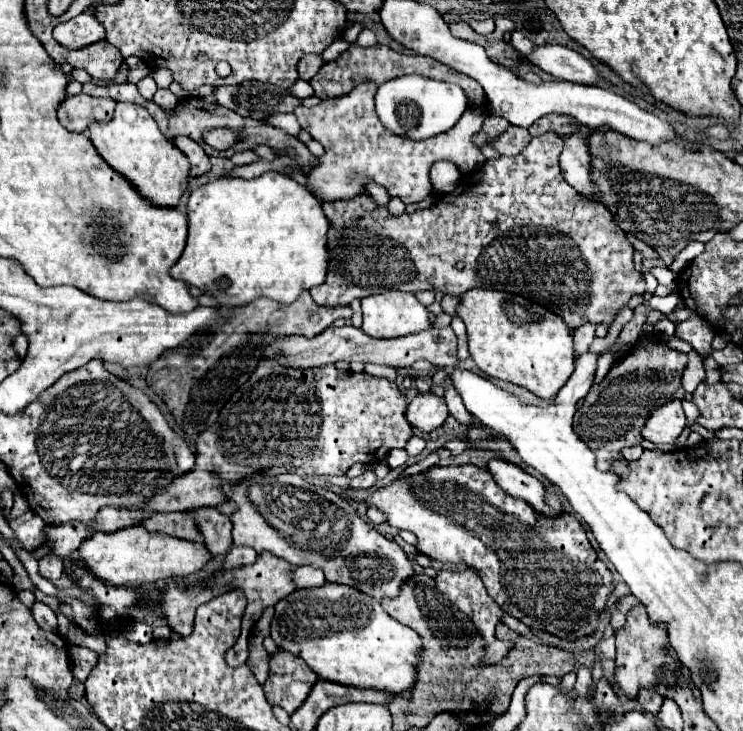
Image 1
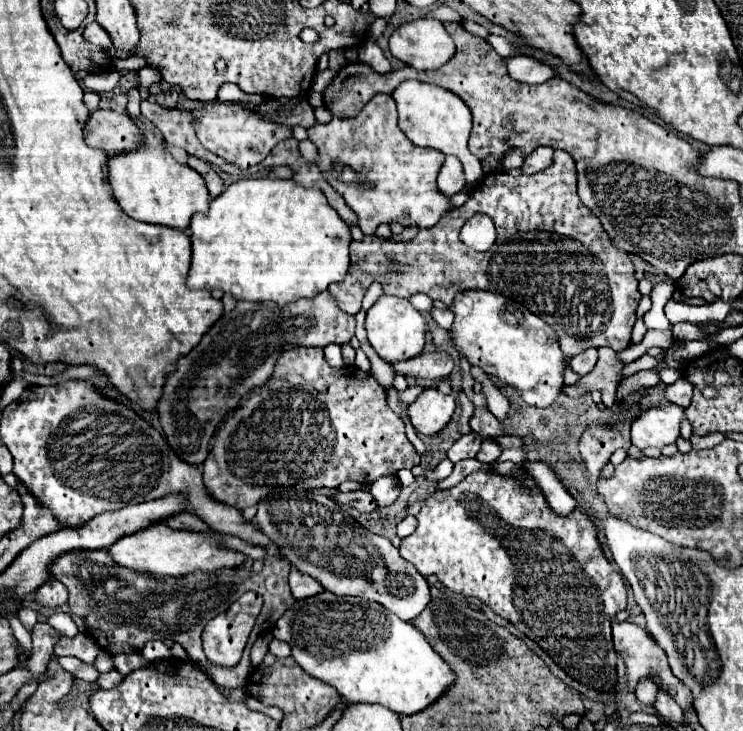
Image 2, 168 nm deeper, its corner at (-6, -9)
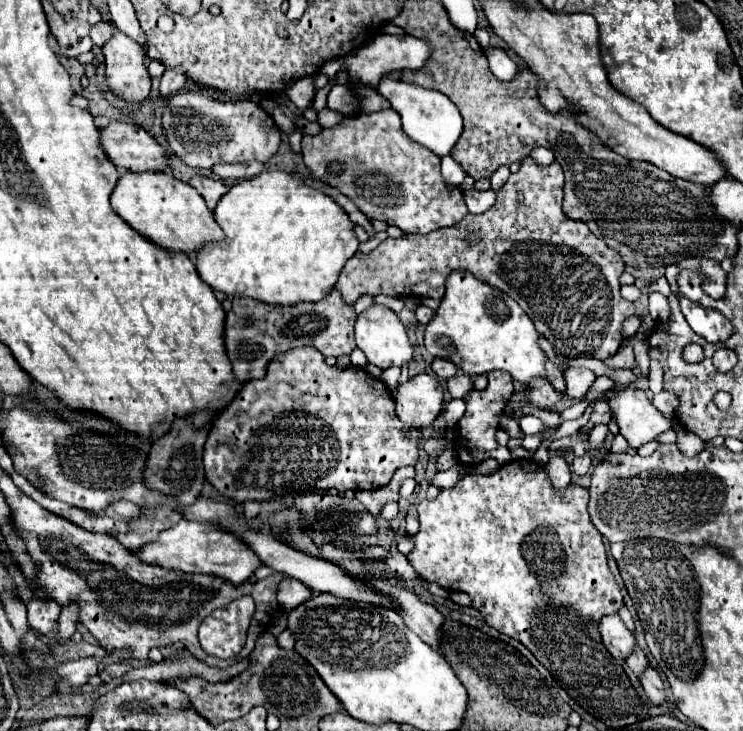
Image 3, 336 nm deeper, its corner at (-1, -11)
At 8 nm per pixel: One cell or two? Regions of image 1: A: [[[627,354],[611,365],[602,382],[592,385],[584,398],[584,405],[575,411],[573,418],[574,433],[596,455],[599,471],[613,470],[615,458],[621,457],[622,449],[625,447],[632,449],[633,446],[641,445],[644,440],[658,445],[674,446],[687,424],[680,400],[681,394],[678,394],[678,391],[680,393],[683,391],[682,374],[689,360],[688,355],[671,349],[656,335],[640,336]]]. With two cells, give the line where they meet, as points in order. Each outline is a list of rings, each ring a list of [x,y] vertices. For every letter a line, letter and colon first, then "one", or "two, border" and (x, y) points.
A: two, border (679, 398), (674, 397), (656, 408), (649, 415), (640, 431), (644, 439)

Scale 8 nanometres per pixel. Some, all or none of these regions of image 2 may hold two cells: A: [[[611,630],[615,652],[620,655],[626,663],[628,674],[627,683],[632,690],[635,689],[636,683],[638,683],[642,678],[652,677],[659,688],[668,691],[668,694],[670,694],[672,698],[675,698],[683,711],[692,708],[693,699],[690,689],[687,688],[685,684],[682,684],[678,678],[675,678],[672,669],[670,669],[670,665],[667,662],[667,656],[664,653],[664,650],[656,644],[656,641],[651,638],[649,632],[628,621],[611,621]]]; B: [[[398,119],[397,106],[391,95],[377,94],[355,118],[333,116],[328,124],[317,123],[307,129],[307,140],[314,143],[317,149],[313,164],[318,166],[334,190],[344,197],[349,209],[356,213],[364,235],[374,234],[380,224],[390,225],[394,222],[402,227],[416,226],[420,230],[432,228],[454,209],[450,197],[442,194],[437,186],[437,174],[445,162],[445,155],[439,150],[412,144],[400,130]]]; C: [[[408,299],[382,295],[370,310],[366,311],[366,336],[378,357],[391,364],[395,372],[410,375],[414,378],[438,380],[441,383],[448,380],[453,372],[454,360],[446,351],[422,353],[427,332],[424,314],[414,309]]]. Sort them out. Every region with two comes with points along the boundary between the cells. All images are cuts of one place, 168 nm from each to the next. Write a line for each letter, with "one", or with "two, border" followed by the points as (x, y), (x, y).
A: one
B: one
C: two, border (421, 352), (418, 356), (409, 360), (395, 361), (391, 364)

